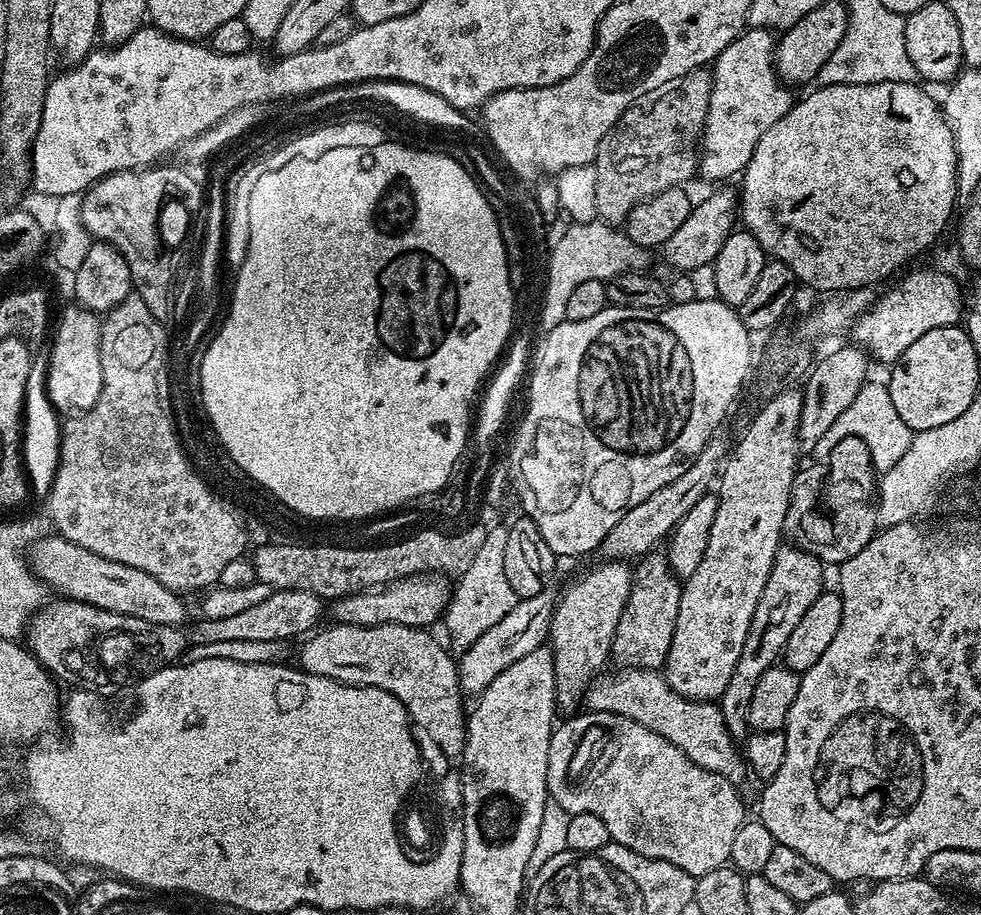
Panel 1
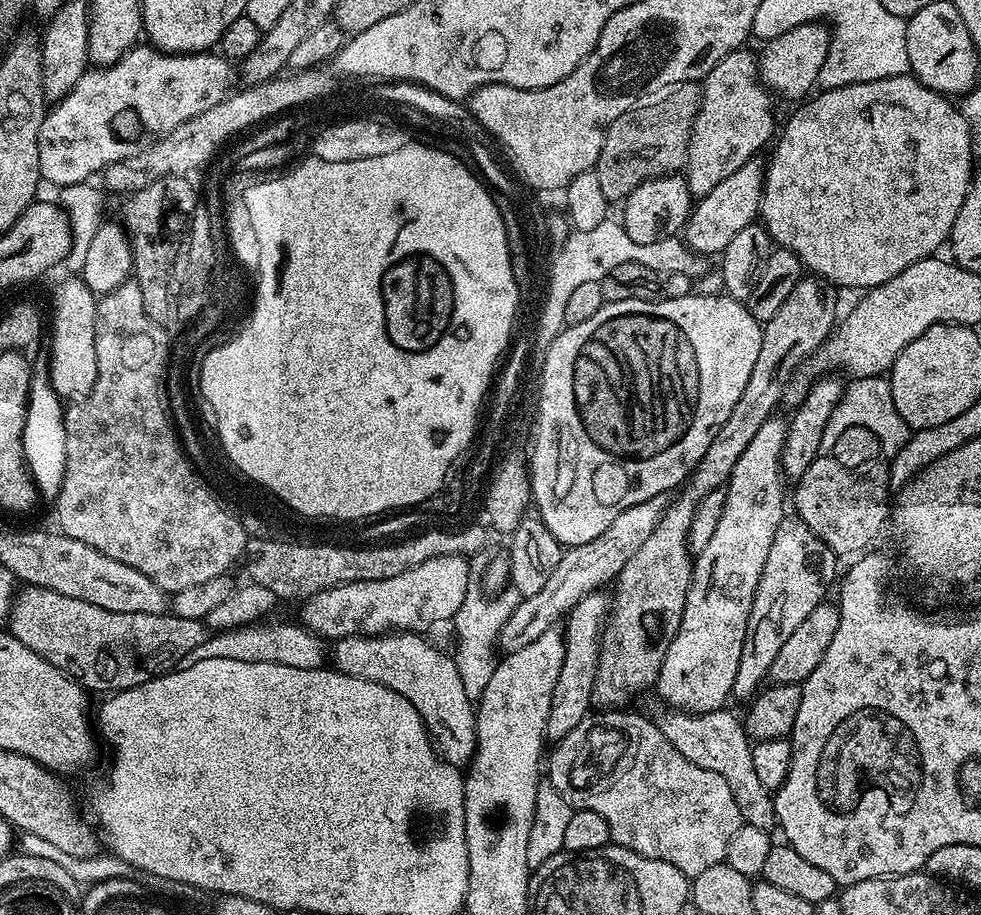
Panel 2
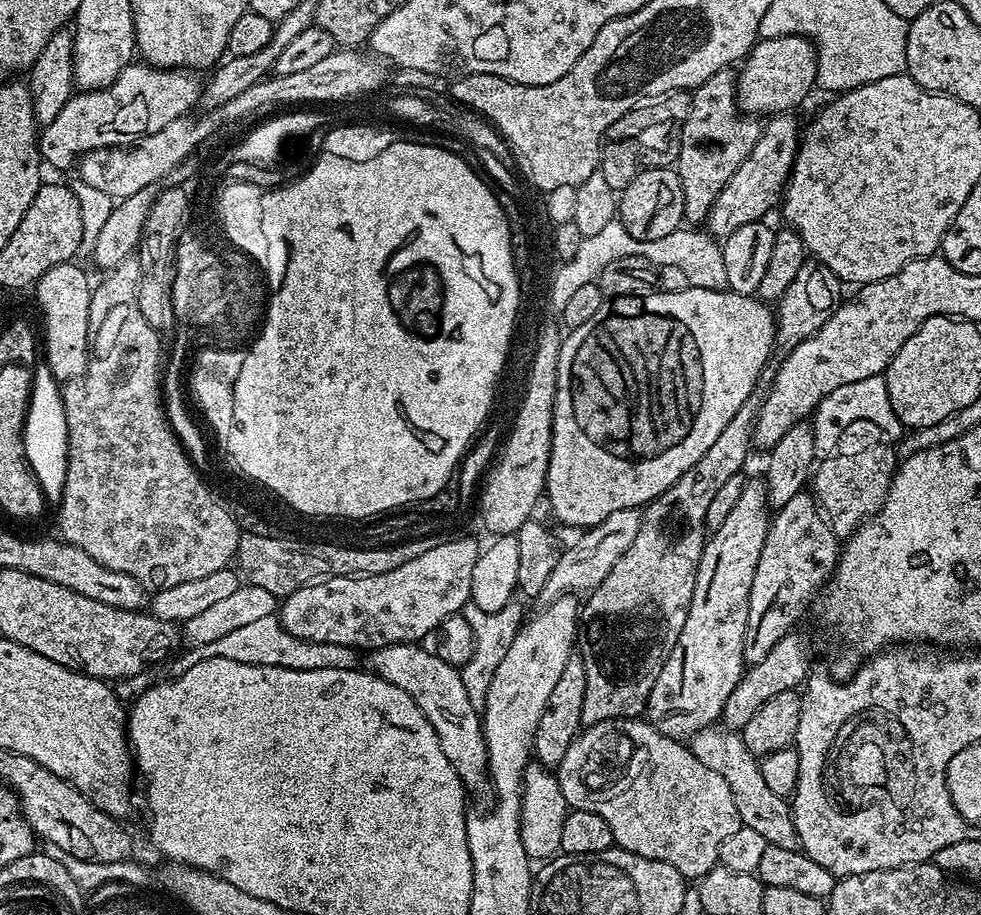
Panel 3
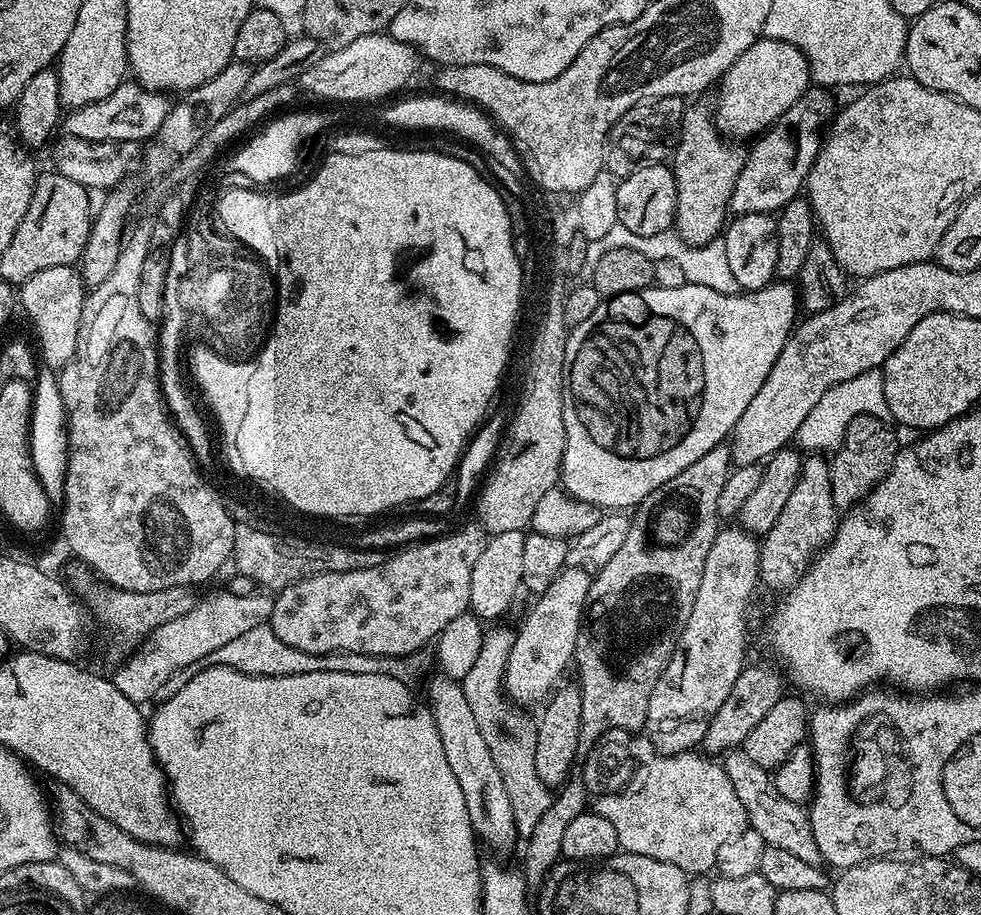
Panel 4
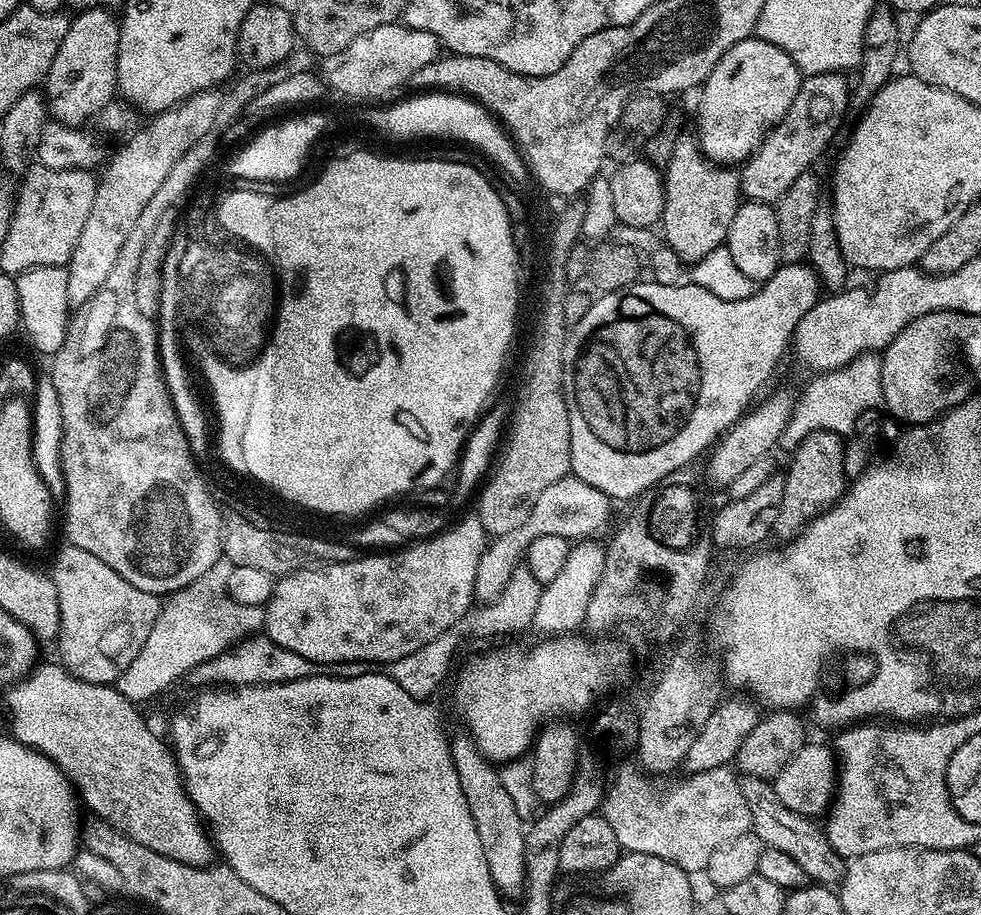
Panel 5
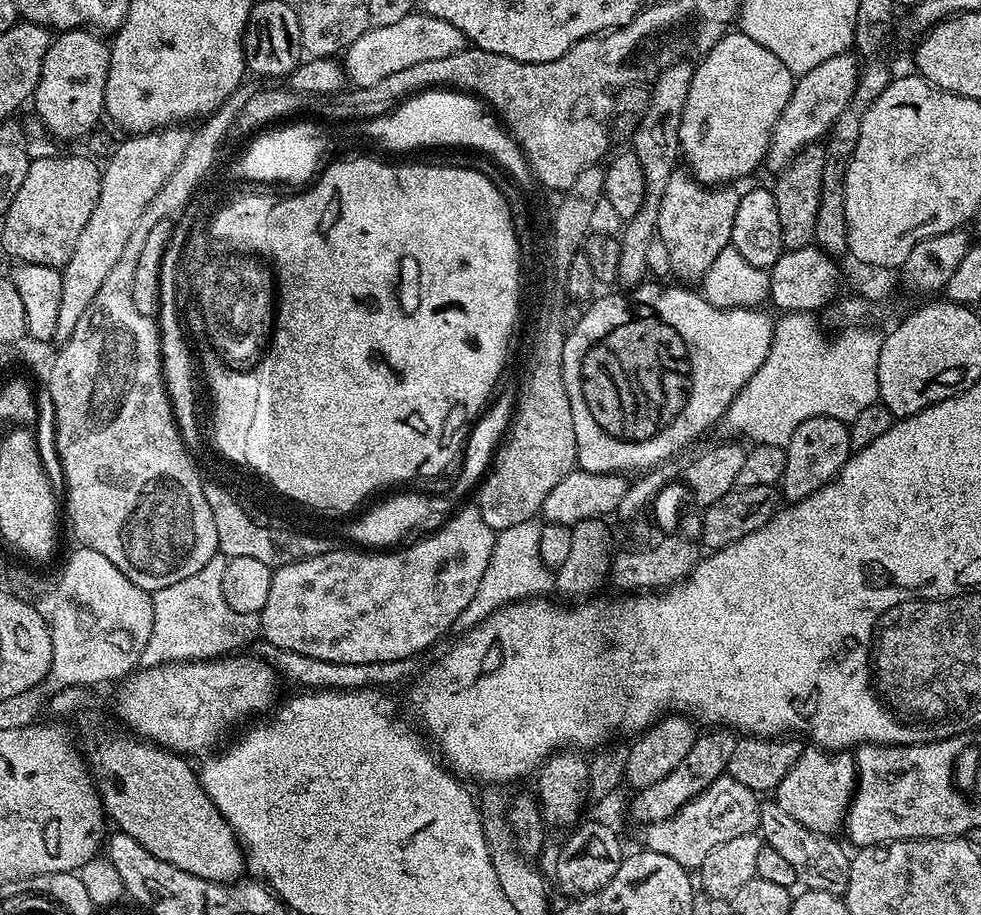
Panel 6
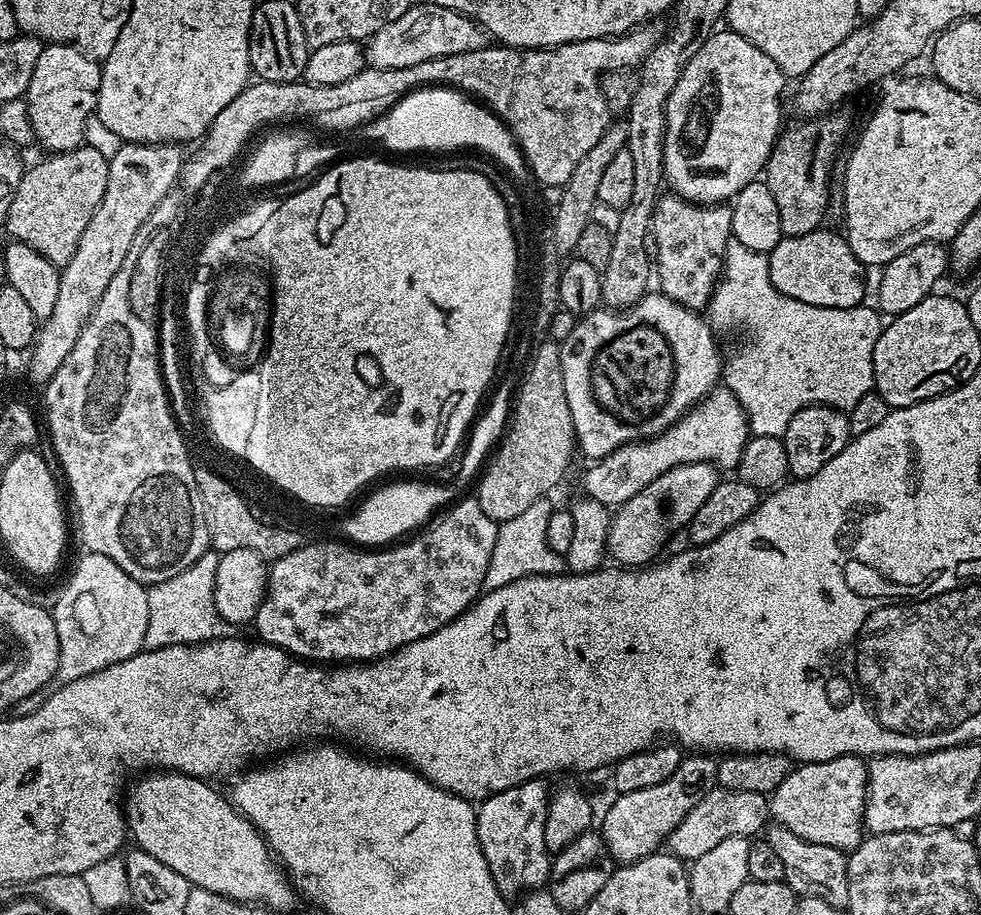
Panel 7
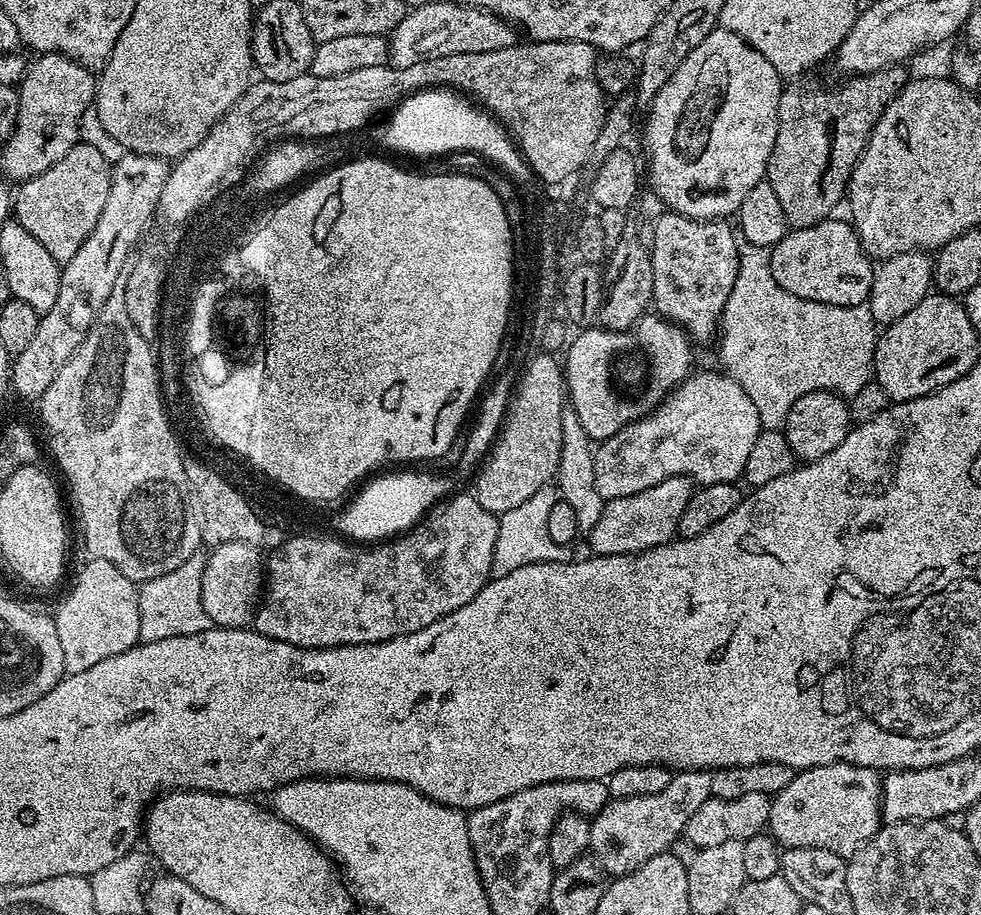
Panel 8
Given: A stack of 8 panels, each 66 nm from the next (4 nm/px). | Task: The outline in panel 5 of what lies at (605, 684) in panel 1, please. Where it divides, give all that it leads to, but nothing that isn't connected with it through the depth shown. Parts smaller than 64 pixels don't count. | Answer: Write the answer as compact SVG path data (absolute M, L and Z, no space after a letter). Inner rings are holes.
M744 776L740 780L740 789L746 798L746 806L750 806L752 815L752 832L767 847L774 850L783 850L784 853L790 854L798 866L802 866L805 877L809 881L825 886L839 885L844 879L844 869L846 867L845 857L840 856L830 846L827 831L820 828L815 819L802 814L794 814L794 810L782 806L778 802L775 787L769 781L753 776Z

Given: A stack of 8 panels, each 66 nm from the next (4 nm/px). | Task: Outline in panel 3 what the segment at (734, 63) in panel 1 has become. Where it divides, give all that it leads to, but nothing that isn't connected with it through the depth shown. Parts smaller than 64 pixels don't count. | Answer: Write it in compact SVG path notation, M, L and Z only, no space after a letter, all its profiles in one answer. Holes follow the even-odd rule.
M731 67L718 70L718 74L710 74L706 82L694 89L690 114L686 114L686 122L682 126L680 149L674 167L682 182L684 218L692 226L700 226L707 221L714 198L722 194L722 186L730 182L734 170L746 162L746 154L754 150L754 142L758 142L762 131L761 121L741 112L736 104L737 73L732 71Z

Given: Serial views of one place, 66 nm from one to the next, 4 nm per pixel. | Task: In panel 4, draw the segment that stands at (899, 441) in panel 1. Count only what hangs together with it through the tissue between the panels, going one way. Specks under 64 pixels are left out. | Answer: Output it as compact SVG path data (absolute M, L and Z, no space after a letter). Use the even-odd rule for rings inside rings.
M883 371L858 374L856 378L850 378L834 386L826 394L822 394L822 398L818 398L818 402L815 403L814 410L806 414L806 422L798 426L795 443L808 454L831 453L840 447L850 422L854 422L854 418L859 416L873 416L879 420L889 419Z

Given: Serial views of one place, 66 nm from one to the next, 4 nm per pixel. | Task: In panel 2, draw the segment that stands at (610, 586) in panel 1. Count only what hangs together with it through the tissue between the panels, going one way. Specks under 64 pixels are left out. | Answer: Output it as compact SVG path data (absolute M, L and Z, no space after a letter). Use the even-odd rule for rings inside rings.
M597 590L586 594L566 613L566 619L562 624L564 634L562 670L558 670L558 682L554 682L550 714L546 714L544 735L549 741L567 741L568 737L572 735L574 726L578 726L578 722L582 722L582 718L590 715L590 709L593 707L592 690L600 653L600 633L604 631L604 621L608 618L609 607L609 593Z

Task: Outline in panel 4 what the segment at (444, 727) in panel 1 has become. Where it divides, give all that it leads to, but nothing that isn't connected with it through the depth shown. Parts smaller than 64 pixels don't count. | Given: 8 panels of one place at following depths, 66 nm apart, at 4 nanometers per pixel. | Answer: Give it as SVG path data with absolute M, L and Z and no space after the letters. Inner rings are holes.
M436 674L428 684L426 707L432 712L434 726L438 726L438 738L442 738L446 763L454 773L454 778L458 778L458 786L466 797L466 814L470 814L470 822L477 837L483 843L485 840L496 852L510 851L518 843L513 807L506 794L502 775L494 766L493 755L482 738L482 730L478 730L461 685L448 676Z

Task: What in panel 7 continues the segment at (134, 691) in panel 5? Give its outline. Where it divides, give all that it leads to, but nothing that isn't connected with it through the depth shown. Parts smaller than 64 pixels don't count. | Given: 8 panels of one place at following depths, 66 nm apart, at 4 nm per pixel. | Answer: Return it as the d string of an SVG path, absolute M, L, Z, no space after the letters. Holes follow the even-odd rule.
M209 550L194 562L182 574L174 574L174 578L166 578L166 582L158 582L147 589L149 598L149 625L146 628L144 648L165 648L175 644L204 644L208 640L218 640L229 635L230 628L215 606L215 571L218 570L221 553Z

